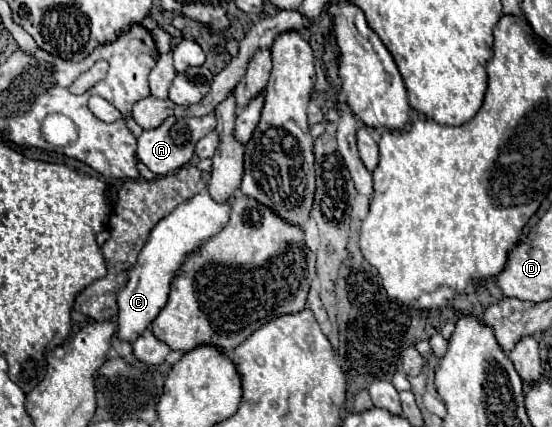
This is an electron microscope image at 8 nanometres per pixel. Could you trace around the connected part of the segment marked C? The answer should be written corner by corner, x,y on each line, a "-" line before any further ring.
198,193
190,201
178,205
168,217
164,217
154,231
150,233
148,243
138,255
136,265
130,269
128,283
118,291
116,303
118,303
118,323
116,323
116,335
118,339
132,343
140,337
140,333
156,319
156,315
166,305
168,293
170,293
170,281
178,273
178,267
182,265
184,257
194,251
202,241
216,235
230,217
230,205
228,203
214,203
208,193

